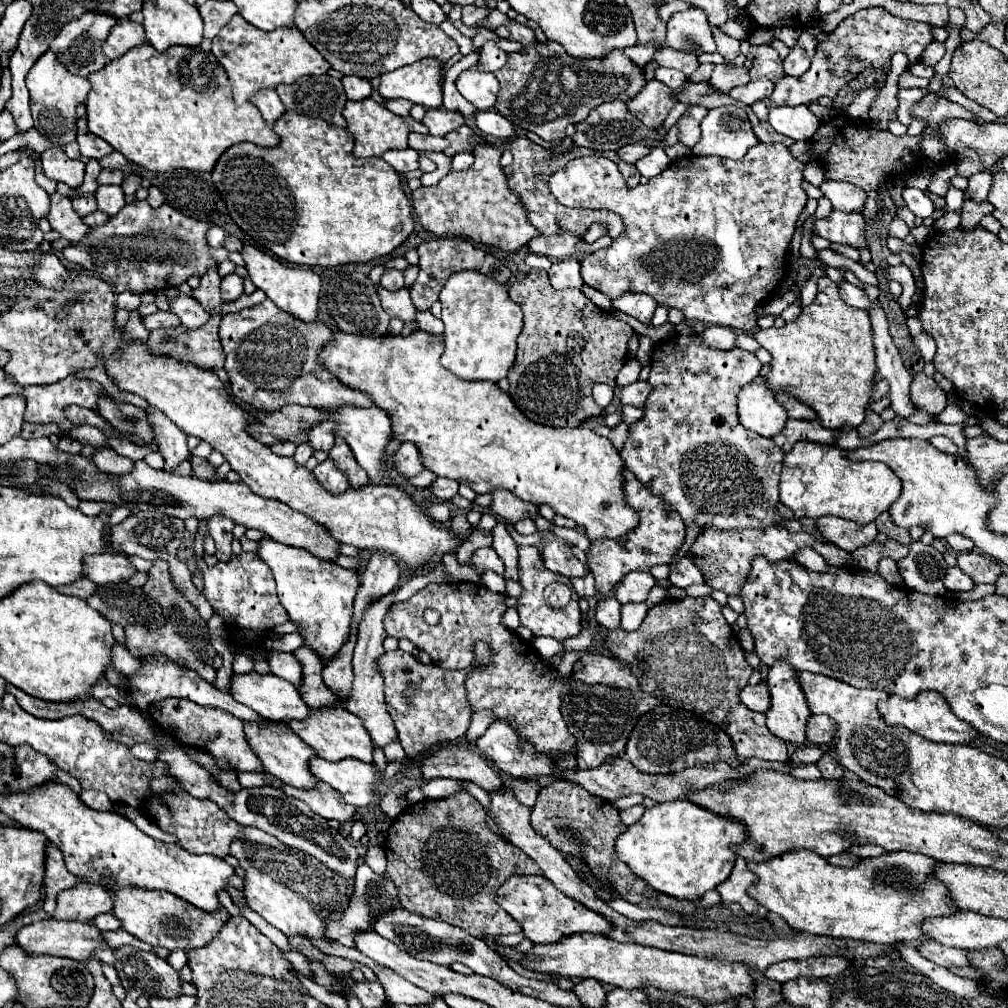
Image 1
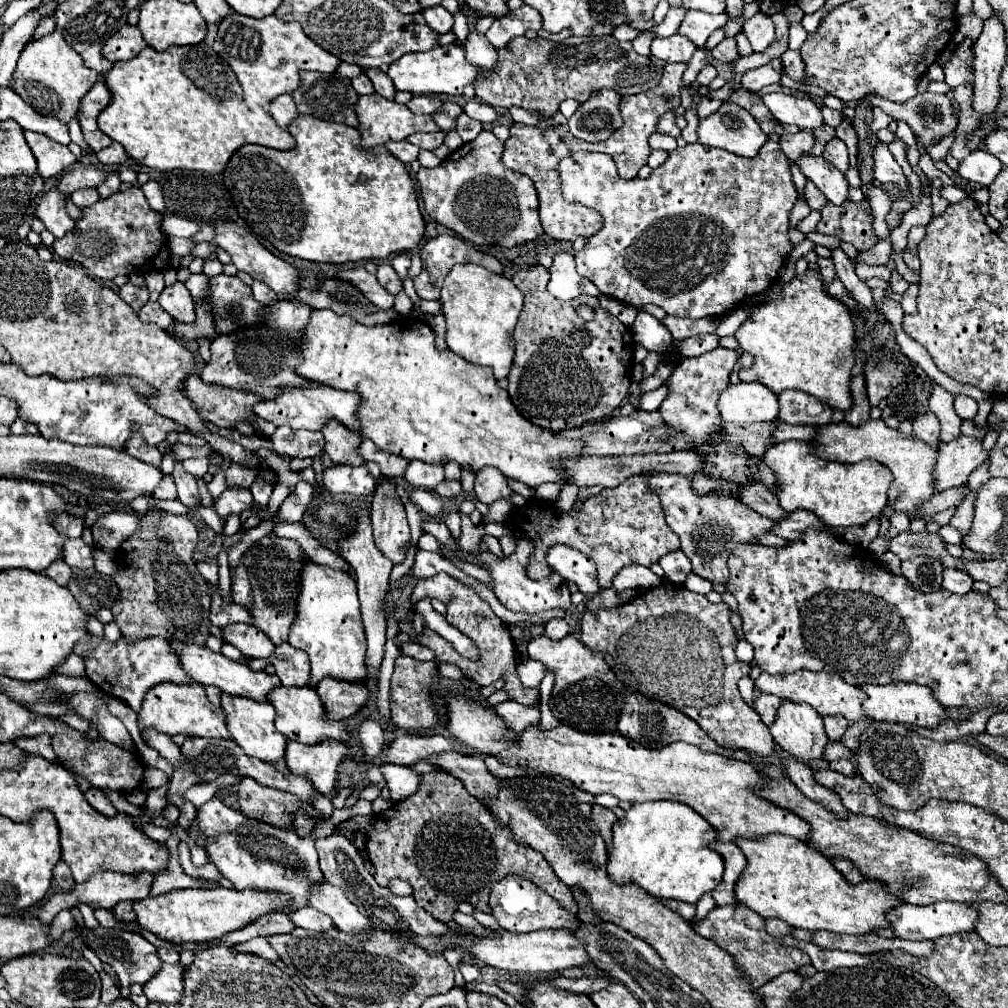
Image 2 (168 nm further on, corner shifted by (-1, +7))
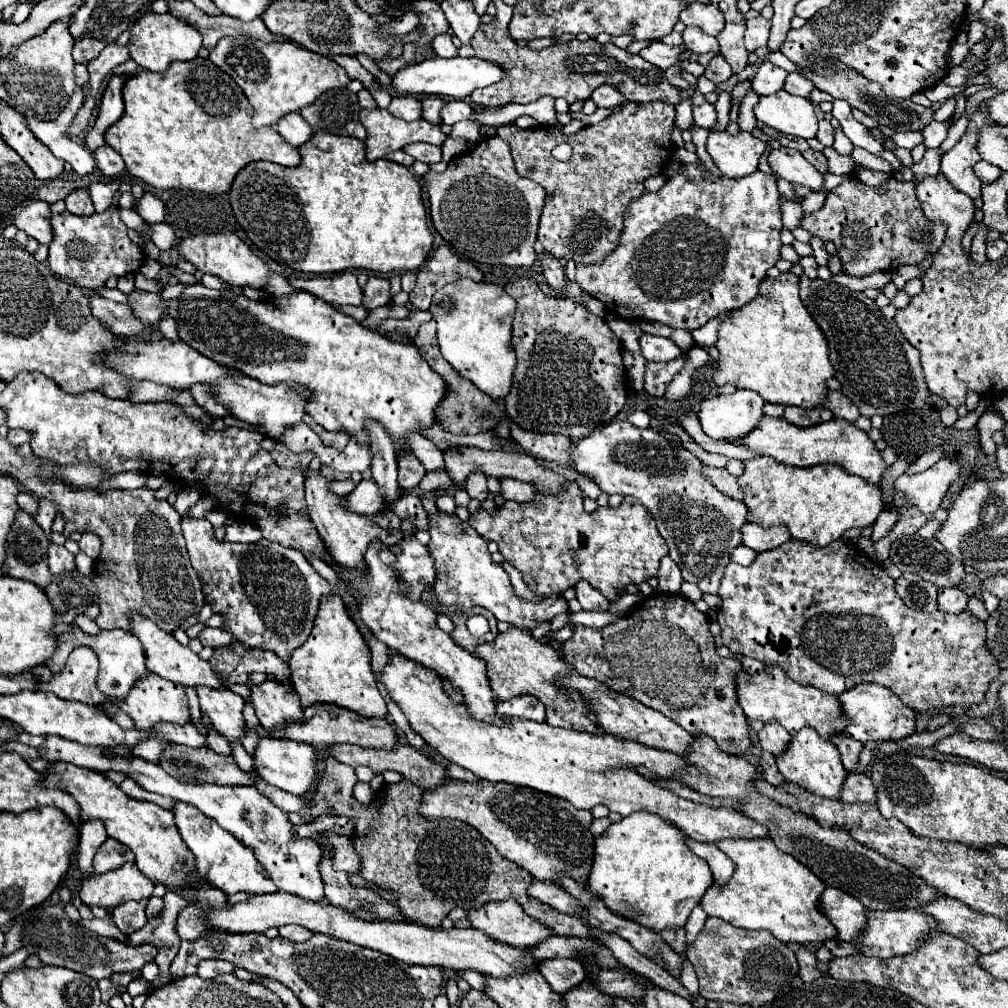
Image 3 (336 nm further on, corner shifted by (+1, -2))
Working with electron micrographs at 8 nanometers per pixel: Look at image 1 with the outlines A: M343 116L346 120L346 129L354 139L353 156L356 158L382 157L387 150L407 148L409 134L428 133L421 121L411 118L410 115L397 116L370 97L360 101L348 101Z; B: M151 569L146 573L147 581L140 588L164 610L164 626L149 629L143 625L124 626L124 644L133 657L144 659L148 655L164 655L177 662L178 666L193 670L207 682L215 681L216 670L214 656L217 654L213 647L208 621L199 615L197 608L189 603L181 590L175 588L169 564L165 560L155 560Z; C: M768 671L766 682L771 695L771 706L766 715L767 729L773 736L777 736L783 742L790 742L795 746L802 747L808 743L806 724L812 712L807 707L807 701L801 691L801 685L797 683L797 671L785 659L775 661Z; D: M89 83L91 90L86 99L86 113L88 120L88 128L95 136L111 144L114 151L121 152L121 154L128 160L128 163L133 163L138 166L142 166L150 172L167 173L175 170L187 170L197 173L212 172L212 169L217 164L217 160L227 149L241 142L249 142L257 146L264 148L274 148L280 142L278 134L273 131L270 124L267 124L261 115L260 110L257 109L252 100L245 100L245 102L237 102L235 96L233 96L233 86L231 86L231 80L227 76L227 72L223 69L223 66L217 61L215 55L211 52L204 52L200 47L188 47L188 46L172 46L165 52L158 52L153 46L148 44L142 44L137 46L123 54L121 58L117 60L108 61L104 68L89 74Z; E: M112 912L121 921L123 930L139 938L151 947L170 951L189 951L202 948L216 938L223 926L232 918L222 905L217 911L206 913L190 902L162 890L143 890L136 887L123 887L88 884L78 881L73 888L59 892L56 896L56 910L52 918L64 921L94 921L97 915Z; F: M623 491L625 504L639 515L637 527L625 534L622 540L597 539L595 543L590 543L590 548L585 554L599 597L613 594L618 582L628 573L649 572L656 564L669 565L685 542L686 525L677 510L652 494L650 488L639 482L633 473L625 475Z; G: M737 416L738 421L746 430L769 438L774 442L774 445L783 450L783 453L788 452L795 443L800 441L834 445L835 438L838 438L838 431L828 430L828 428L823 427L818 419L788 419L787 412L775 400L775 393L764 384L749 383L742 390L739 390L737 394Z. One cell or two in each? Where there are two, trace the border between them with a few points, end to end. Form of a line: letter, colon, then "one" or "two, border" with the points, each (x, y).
A: one
B: one
C: one
D: one
E: two, border (104, 885), (111, 894), (112, 911)
F: one
G: two, border (788, 419), (784, 422), (780, 432), (770, 439)

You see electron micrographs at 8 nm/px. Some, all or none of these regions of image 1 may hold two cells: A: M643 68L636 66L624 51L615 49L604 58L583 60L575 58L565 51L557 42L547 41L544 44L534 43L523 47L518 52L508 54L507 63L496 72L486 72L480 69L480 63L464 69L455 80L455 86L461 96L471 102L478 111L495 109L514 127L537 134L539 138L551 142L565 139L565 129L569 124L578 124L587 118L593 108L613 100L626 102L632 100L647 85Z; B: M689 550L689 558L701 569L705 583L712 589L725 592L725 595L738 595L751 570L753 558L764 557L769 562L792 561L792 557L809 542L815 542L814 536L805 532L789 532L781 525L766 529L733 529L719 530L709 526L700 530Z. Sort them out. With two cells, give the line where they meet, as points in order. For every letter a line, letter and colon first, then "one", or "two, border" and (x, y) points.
A: two, border (494, 73), (498, 82), (498, 91), (496, 100), (492, 105), (493, 108)
B: one

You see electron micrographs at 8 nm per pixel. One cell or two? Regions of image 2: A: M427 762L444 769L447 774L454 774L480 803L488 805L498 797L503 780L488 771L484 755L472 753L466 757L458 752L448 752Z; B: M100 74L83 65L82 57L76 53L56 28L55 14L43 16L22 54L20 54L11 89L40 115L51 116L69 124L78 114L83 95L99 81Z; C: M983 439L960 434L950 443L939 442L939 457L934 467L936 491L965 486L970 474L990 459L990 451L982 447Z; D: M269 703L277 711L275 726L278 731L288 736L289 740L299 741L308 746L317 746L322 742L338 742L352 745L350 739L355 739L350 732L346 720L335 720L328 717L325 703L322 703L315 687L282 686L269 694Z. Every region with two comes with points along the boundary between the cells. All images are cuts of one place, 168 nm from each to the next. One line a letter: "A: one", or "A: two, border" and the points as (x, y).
A: one
B: two, border (57, 28), (45, 36), (30, 40)
C: one
D: one

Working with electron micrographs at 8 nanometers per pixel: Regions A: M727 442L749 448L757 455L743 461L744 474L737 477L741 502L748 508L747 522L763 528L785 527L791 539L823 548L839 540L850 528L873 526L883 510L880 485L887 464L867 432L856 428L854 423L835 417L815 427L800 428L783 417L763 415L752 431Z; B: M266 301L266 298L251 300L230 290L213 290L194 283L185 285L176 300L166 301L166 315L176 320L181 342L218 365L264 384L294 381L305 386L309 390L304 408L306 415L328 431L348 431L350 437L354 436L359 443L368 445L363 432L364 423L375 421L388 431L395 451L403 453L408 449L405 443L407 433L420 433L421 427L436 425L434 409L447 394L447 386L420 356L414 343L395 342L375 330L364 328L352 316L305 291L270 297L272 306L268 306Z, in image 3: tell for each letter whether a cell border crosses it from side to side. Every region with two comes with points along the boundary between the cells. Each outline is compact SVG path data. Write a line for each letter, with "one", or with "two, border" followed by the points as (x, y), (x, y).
A: two, border (757, 455), (768, 456), (779, 463), (795, 466), (835, 462), (849, 473), (879, 486)
B: one

